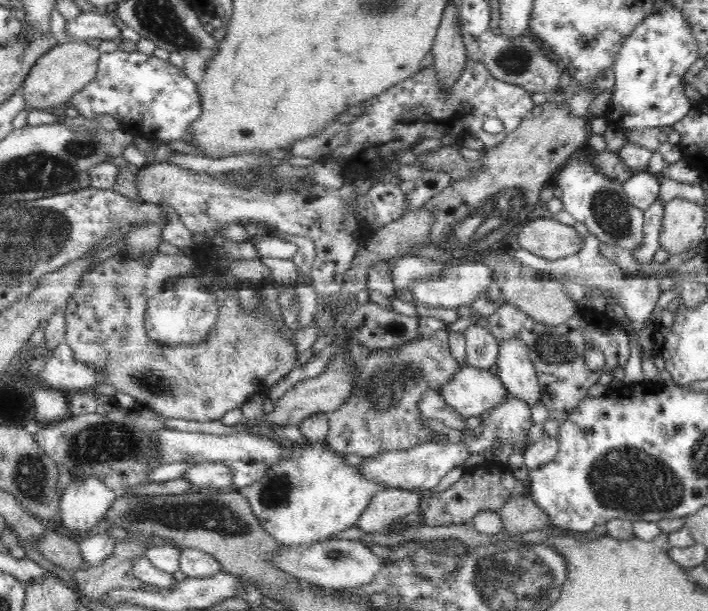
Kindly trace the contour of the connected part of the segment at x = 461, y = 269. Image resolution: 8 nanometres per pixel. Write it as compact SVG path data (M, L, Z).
M482 260L464 262L451 267L449 273L444 276L424 279L411 284L409 288L414 302L434 308L458 308L459 306L471 306L472 301L481 297L488 288L495 286L493 272Z

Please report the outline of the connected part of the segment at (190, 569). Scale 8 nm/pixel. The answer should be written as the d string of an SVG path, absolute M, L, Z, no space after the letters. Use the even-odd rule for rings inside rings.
M179 547L179 570L186 577L204 578L214 576L222 568L211 554L195 548Z

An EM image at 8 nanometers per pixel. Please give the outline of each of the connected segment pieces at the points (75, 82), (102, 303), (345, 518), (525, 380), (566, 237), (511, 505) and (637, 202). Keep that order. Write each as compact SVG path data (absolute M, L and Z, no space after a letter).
M72 41L52 47L36 60L20 88L28 108L54 111L68 102L76 91L82 90L96 78L100 55L98 48L86 41Z
M152 252L142 258L126 258L114 255L81 278L80 286L69 298L64 310L66 313L66 341L76 361L91 366L101 372L102 383L114 387L119 393L128 394L140 403L165 418L182 418L208 422L220 420L226 412L241 408L255 395L268 396L273 385L294 370L296 346L285 340L277 322L267 318L262 311L245 310L236 291L220 289L217 305L220 306L218 322L208 332L206 342L202 344L180 344L180 346L163 346L153 342L145 330L145 311L148 301L156 292L162 290L164 282L180 276L198 276L202 269L190 252L183 254L163 254Z
M278 426L274 432L279 435L281 444L283 444L281 448L288 453L288 458L279 464L272 465L259 481L238 491L249 502L259 523L280 544L286 546L311 545L330 539L333 534L356 524L361 512L364 512L374 494L386 489L384 483L364 477L358 465L346 464L343 456L331 449L326 441L314 444L300 433L298 427L293 426Z
M522 339L500 341L497 358L497 376L508 393L530 408L541 403L541 387L536 381L536 371L526 343Z
M552 217L531 219L518 227L518 244L546 260L566 258L582 250L583 239L576 229Z
M518 495L505 502L497 513L503 522L503 532L519 536L531 530L546 529L549 516L538 506L531 496Z
M643 169L641 172L635 171L626 182L622 182L622 188L632 206L646 210L658 198L660 183L654 174Z

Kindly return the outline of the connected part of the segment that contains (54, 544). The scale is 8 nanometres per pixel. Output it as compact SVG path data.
M50 530L44 536L40 536L40 540L34 542L34 548L39 550L50 562L69 572L89 568L80 555L79 543L69 540L57 530Z

